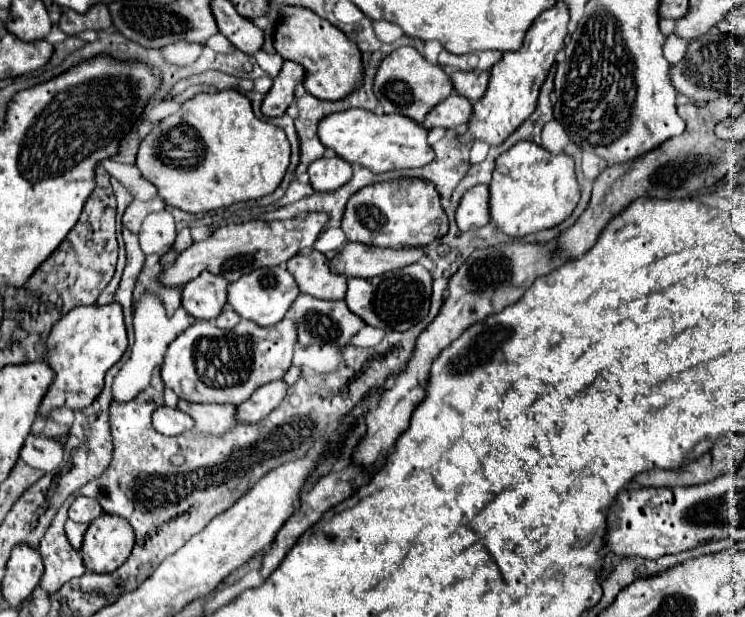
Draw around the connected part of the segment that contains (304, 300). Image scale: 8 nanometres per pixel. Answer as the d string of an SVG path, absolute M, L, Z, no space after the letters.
M298 294L298 298L290 306L290 312L292 312L292 318L296 322L298 344L302 344L302 346L310 346L310 344L324 346L330 342L330 344L342 348L358 330L362 330L366 326L356 314L350 314L346 302L318 300L318 298L310 298L306 294Z

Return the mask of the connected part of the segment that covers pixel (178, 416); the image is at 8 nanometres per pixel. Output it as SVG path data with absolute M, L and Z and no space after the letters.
M160 406L154 412L152 420L154 420L154 428L164 436L180 436L182 432L188 432L194 428L194 420L188 414L168 406Z

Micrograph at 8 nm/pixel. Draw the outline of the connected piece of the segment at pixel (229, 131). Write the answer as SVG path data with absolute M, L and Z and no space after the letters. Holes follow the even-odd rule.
M222 90L216 94L196 94L184 102L180 112L162 120L154 134L148 134L136 155L136 166L158 188L158 196L184 212L198 214L208 210L226 208L234 202L262 198L274 192L288 168L290 144L286 134L268 122L254 116L250 100L236 90ZM188 124L196 130L204 154L193 167L174 165L160 157L160 140L174 126Z

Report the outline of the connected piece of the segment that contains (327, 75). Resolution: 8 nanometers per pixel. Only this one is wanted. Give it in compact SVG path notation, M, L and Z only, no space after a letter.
M302 6L280 8L274 48L284 60L298 62L304 68L302 86L320 100L344 98L344 94L350 94L350 90L354 90L354 86L362 82L362 56L354 42L348 40L342 30Z

